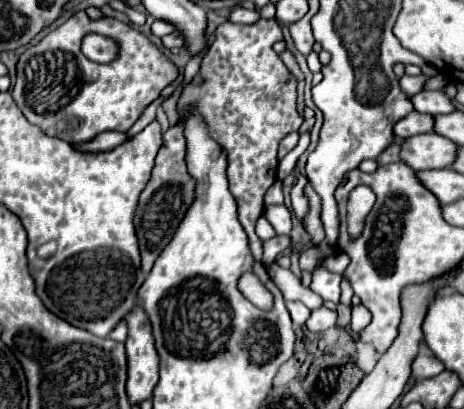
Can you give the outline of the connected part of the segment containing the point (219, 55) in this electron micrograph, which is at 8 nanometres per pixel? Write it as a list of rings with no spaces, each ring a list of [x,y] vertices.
[[[260,18],[250,26],[220,24],[200,64],[198,76],[202,82],[184,84],[176,104],[178,112],[188,106],[198,110],[208,134],[226,152],[226,176],[238,204],[238,220],[248,234],[250,252],[258,262],[262,260],[262,240],[256,236],[254,224],[264,212],[264,194],[276,180],[278,144],[302,124],[302,116],[296,110],[296,78],[272,50],[276,40],[282,40],[282,30],[276,20]]]

